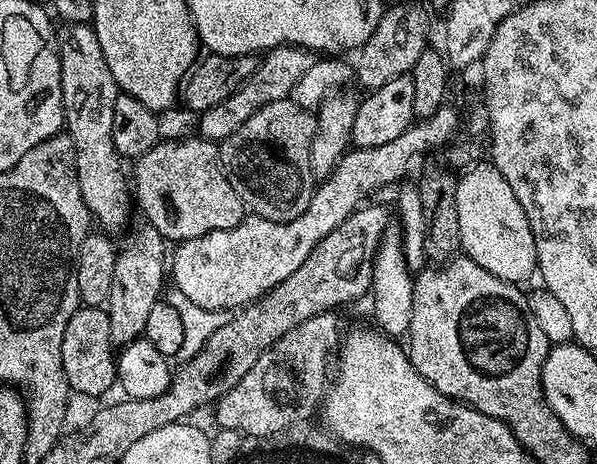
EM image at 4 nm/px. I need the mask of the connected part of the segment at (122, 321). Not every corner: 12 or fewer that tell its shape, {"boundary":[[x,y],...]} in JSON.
{"boundary":[[146,221],[118,248],[105,304],[119,349],[165,291],[164,237]]}

